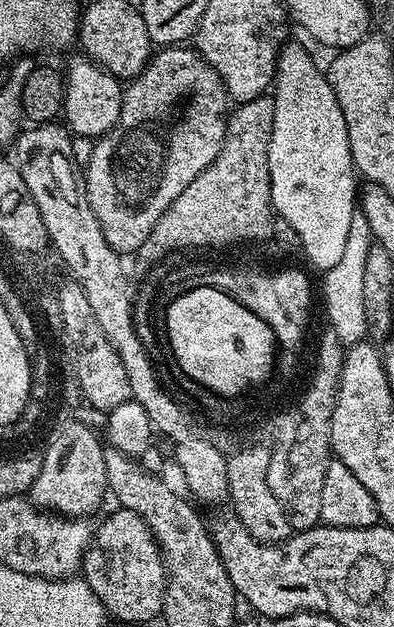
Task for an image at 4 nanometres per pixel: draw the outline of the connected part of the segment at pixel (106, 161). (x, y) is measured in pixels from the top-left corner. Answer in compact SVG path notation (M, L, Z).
M164 45L153 54L147 65L123 88L122 109L118 121L95 140L93 156L83 172L90 209L106 233L114 250L131 253L150 237L150 229L166 209L218 157L228 128L230 100L222 77L192 45Z

